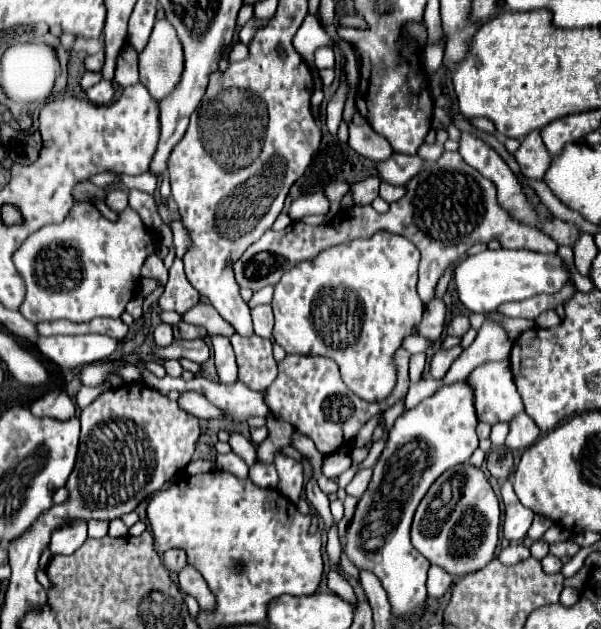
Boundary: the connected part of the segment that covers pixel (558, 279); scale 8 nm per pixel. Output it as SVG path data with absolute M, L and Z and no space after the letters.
M507 248L483 250L475 256L463 258L455 268L455 288L457 288L459 302L465 308L469 308L471 312L495 312L495 308L503 302L525 300L525 298L535 296L535 294L543 294L543 292L553 294L567 280L569 280L569 274L563 270L561 258L557 254L539 254L539 252L531 252L531 250L507 250Z

